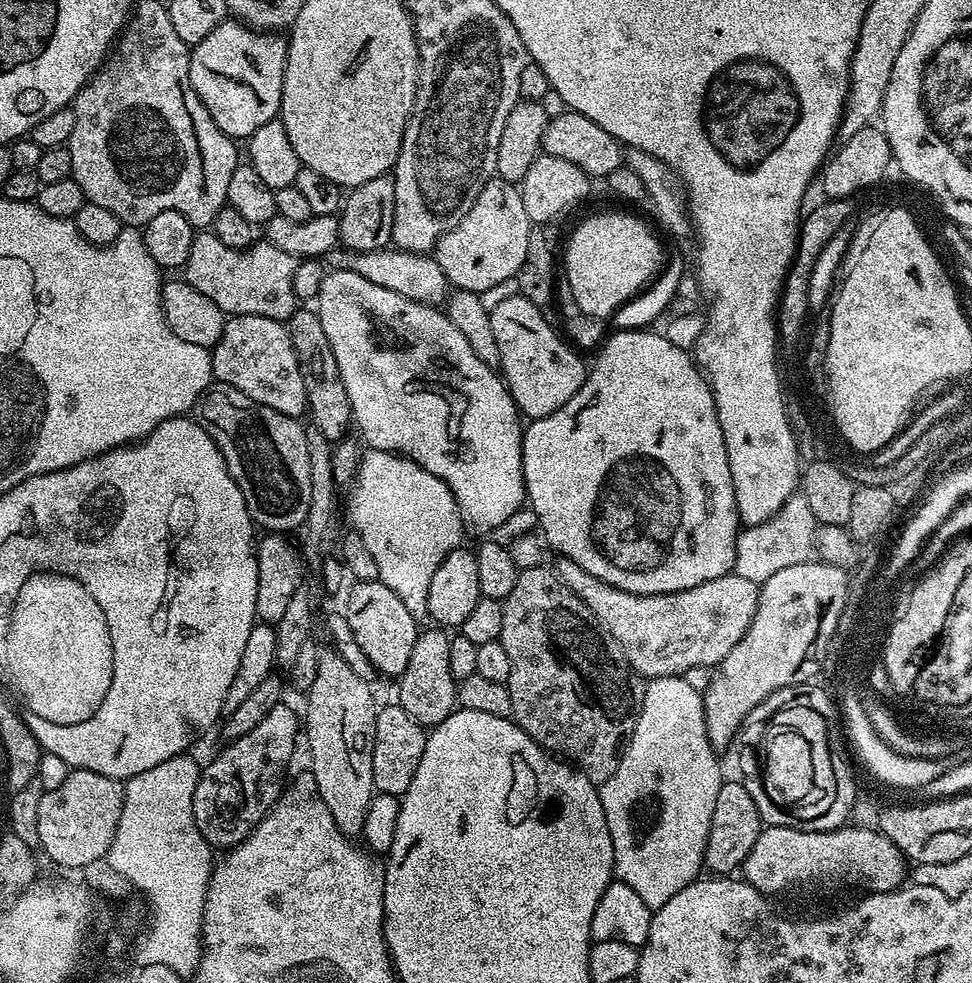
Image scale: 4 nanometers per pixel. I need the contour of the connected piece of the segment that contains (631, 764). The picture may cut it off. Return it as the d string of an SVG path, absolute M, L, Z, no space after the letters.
M683 675L649 679L644 686L638 722L619 753L618 766L607 782L599 785L606 826L610 826L610 842L614 842L615 879L626 882L648 908L666 906L678 890L690 886L701 875L710 818L722 783L716 756L717 749L706 734L701 689L696 689Z

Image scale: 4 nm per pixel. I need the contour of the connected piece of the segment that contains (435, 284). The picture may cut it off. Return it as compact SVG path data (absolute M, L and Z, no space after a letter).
M389 246L369 252L336 250L331 253L331 260L333 269L343 268L346 265L354 274L362 274L362 278L374 282L374 286L394 290L394 294L402 294L402 298L410 298L419 304L440 306L450 295L450 285L446 274L442 274L442 266L438 266L436 257L432 254L403 252L401 248Z

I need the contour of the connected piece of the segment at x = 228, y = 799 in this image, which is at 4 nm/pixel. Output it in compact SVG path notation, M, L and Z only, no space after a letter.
M276 704L250 734L227 741L223 745L225 748L208 765L203 765L194 790L192 809L202 838L206 838L213 849L227 850L241 844L280 797L285 783L284 771L296 752L296 736L298 740L302 732L297 709L295 712L286 704Z

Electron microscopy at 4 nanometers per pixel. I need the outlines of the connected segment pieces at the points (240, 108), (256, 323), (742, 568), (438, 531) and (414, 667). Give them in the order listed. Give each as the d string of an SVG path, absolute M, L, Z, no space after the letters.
M226 18L194 45L190 52L190 82L206 110L210 110L210 118L218 122L218 130L233 138L247 138L258 126L279 117L287 57L288 42L283 35L261 34L236 18Z
M261 316L225 319L224 333L211 354L212 374L219 383L242 390L246 398L254 398L254 402L262 402L262 406L270 406L270 410L297 418L305 415L304 383L298 358L287 327L281 321Z
M794 494L770 519L749 525L737 535L733 573L760 585L779 570L809 563L815 555L817 527L804 496Z
M368 448L360 457L360 463L356 465L356 478L350 485L352 493L348 496L348 516L352 519L351 531L359 534L362 542L374 554L374 562L378 562L378 574L380 580L398 598L402 598L406 610L417 618L428 616L426 606L426 594L430 594L430 578L434 578L434 570L446 558L446 554L461 547L460 528L462 521L460 511L452 492L430 470L418 466L412 460L404 456L397 456L394 452L380 452L376 448Z
M428 626L421 631L414 642L414 650L410 650L410 662L406 662L406 670L398 677L400 697L398 703L414 722L424 729L431 730L439 726L451 712L457 711L457 681L450 674L450 636L439 626Z

